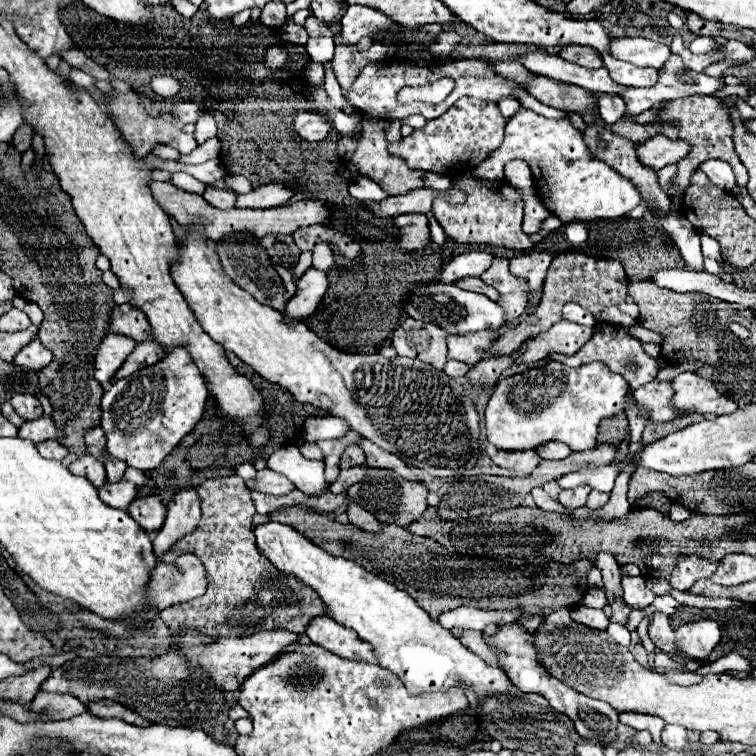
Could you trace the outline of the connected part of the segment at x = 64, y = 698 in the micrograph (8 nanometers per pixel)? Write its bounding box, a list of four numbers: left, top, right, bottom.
[32,690,88,720]

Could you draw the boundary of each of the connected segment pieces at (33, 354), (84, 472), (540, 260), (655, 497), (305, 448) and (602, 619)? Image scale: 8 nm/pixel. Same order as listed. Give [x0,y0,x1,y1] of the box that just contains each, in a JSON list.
[[14,338,52,372],[68,454,106,488],[510,252,552,294],[640,494,670,514],[300,442,322,460],[570,606,610,630]]

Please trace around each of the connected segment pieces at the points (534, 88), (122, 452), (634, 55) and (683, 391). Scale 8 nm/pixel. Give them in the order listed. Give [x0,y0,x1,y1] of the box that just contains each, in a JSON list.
[[494,62,596,114],[102,346,208,472],[610,36,672,70],[670,372,738,414]]

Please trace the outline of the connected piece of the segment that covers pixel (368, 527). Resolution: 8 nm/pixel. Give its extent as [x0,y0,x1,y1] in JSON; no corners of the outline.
[346,502,380,532]

